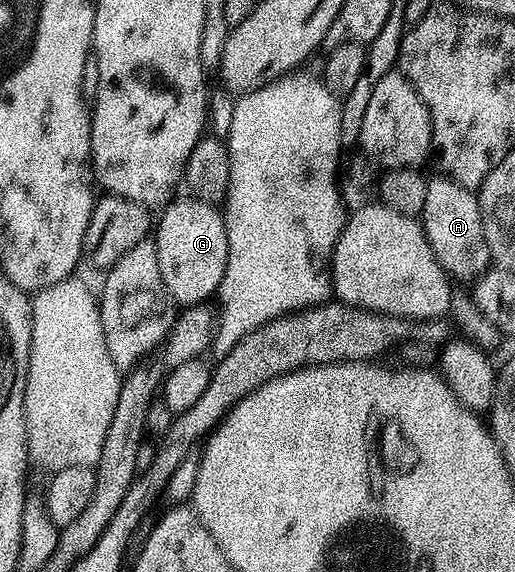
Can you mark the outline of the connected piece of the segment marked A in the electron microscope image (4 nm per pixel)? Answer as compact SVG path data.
M432 177L427 183L425 208L421 215L423 231L446 274L455 280L474 280L493 266L489 244L485 244L479 199L476 191L457 184L449 177L438 177Z

